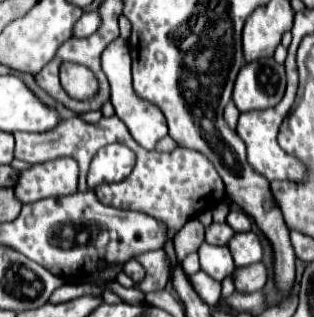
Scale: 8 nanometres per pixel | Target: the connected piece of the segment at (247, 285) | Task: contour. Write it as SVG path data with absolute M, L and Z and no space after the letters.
M255 262L253 266L245 266L245 268L235 268L233 272L233 284L237 292L249 294L249 292L257 292L265 286L267 282L267 270L261 262Z

